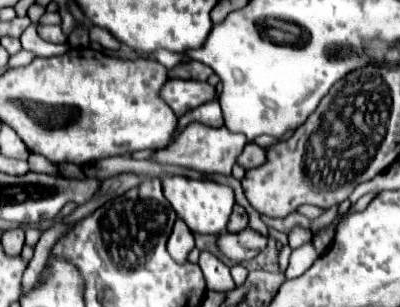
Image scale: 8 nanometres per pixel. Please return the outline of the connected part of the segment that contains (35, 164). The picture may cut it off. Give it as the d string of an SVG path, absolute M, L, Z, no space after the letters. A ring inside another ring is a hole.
M30 154L28 162L30 162L30 168L32 168L34 172L42 172L42 174L50 174L50 176L60 176L58 166L52 164L52 162L48 162L48 160L46 160L44 156L40 156L40 154Z

